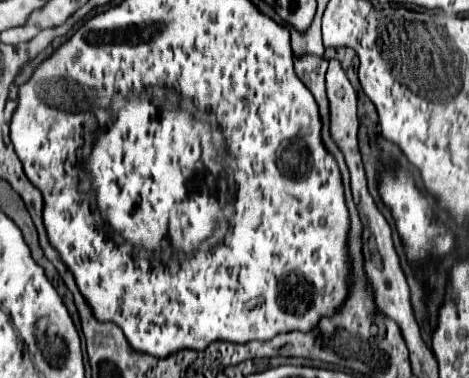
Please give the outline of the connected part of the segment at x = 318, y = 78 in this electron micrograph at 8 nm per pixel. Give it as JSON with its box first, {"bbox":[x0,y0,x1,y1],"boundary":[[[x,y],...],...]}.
{"bbox":[294,55,328,127],"boundary":[[[316,55],[294,57],[296,75],[302,79],[302,83],[304,83],[304,85],[310,89],[310,93],[314,95],[314,99],[316,99],[316,103],[318,103],[320,119],[322,119],[324,127],[328,125],[328,99],[326,99],[326,87],[324,87],[326,67],[328,67],[328,61],[326,61],[324,57],[316,57]]]}

